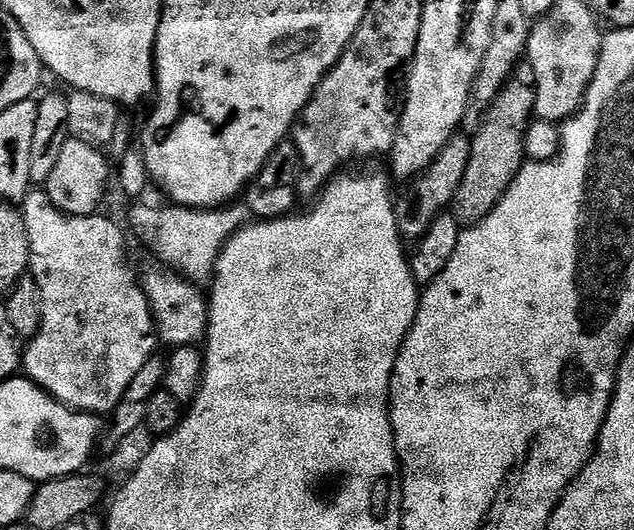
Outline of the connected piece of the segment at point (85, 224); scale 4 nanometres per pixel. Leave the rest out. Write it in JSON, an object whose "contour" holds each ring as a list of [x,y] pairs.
{"contour":[[[41,188],[30,189],[19,209],[25,218],[27,240],[31,244],[29,274],[41,295],[41,326],[35,337],[28,339],[23,350],[24,377],[72,410],[98,416],[112,415],[119,400],[123,400],[123,392],[127,392],[127,384],[131,384],[139,368],[154,357],[156,350],[153,349],[159,346],[153,309],[138,271],[133,271],[129,263],[126,231],[121,231],[101,212],[87,216],[64,214],[51,204],[48,194]]]}

